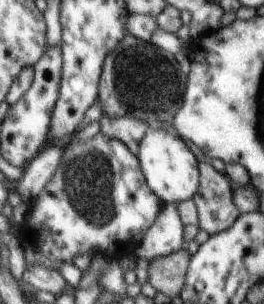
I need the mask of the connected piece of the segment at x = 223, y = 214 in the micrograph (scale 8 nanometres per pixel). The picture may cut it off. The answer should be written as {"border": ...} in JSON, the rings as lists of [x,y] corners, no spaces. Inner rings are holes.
{"border":[[[198,161],[198,168],[200,188],[193,201],[197,206],[199,228],[212,235],[230,228],[241,212],[232,202],[229,177],[208,162]]]}

